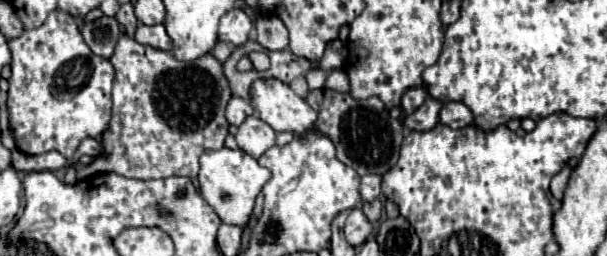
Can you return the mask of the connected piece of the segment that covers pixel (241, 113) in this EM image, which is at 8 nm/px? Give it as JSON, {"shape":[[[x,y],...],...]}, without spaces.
{"shape":[[[231,97],[229,105],[227,105],[227,121],[231,125],[237,125],[239,127],[253,113],[255,113],[255,109],[251,107],[249,101],[245,101],[241,97]]]}

